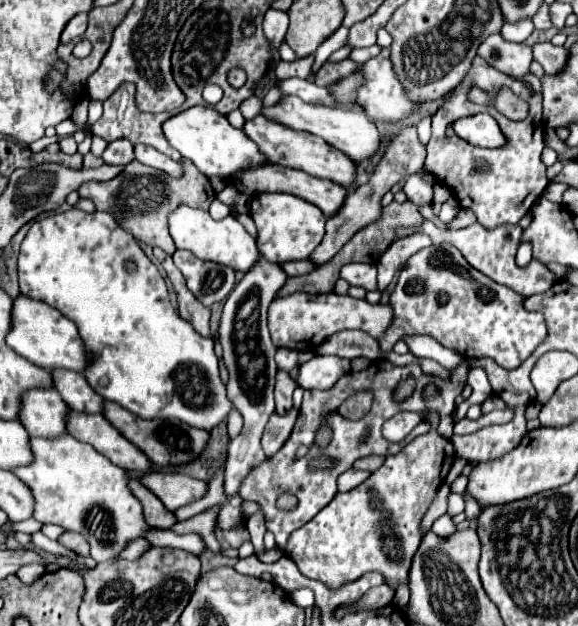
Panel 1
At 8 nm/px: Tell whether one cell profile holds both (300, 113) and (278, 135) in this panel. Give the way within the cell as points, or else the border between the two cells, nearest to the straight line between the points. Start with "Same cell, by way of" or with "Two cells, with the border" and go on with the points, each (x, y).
Two cells, with the border (262, 114), (271, 121), (282, 123), (285, 127), (290, 127), (295, 129), (295, 131), (307, 131), (307, 133), (317, 136)

